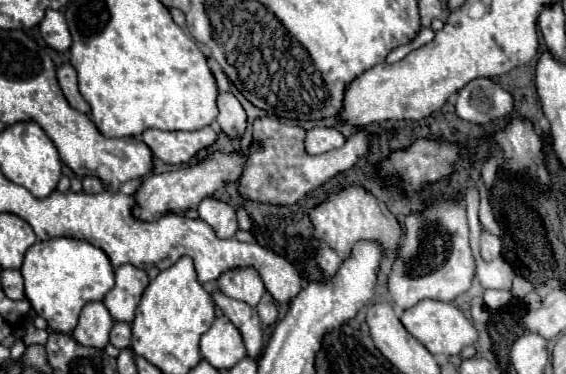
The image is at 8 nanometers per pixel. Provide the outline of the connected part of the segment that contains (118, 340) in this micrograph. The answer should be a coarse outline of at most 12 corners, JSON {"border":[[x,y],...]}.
{"border":[[115,322],[111,344],[119,350],[131,344],[131,326]]}

